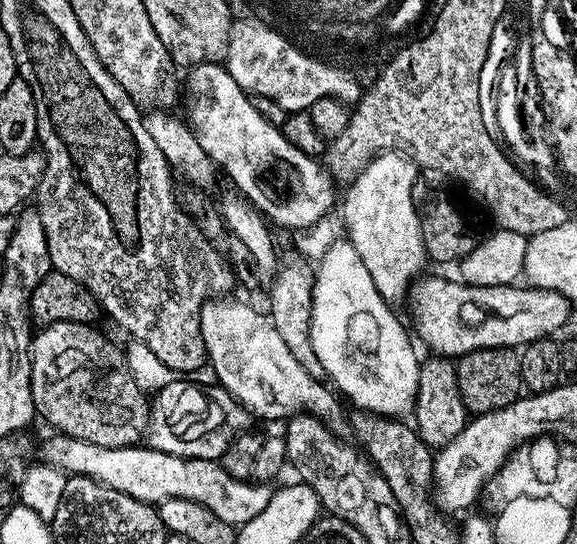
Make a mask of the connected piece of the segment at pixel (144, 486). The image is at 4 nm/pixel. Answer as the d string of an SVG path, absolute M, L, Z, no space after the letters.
M52 434L41 448L39 445L38 456L43 463L61 468L66 474L89 476L122 494L130 494L130 498L144 500L153 506L170 498L190 498L190 502L198 502L214 510L222 522L233 526L256 518L266 508L266 502L270 502L273 494L273 489L267 483L239 480L226 474L226 470L222 470L220 463L215 460L194 460L151 446L107 448L94 446L85 440L75 440L72 436Z

